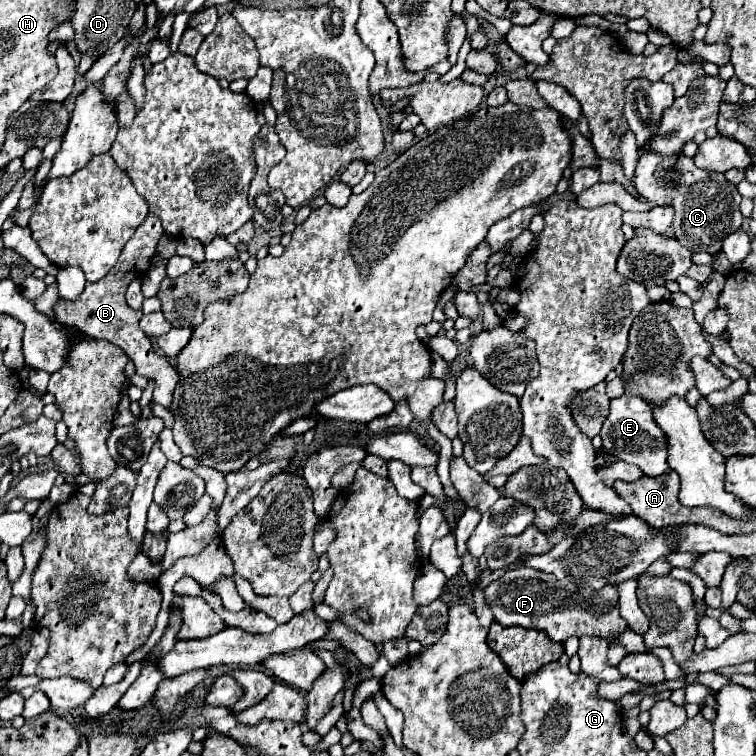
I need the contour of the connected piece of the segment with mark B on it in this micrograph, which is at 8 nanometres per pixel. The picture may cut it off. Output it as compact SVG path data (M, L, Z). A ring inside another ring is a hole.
M149 215L143 225L135 231L135 235L127 241L127 245L121 251L121 257L117 261L117 267L113 267L113 271L109 271L109 275L105 275L103 279L99 279L97 283L87 283L85 291L81 293L81 297L77 301L67 301L67 299L59 299L55 305L55 319L61 325L69 325L75 329L81 329L83 333L89 333L97 339L105 339L117 347L121 347L125 351L125 355L135 363L137 375L143 375L147 379L151 379L155 383L155 391L153 391L153 401L163 405L165 409L173 411L173 391L179 383L179 375L175 371L175 367L169 363L167 357L159 355L153 349L151 339L141 331L139 327L139 319L143 317L141 311L133 311L127 301L125 301L125 291L129 287L129 283L133 279L137 279L139 275L145 275L149 265L151 265L151 257L155 255L155 247L157 241L163 235L163 227L161 227L161 219L157 219L155 215Z

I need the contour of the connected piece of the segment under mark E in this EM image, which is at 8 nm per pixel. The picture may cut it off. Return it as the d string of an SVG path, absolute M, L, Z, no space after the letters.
M623 393L621 397L611 399L609 415L601 427L601 439L603 439L605 451L609 451L611 455L619 457L625 463L637 465L643 471L643 475L657 477L657 475L663 475L665 471L669 471L669 465L665 461L665 457L667 457L665 435L653 421L649 403L645 403L641 397Z

